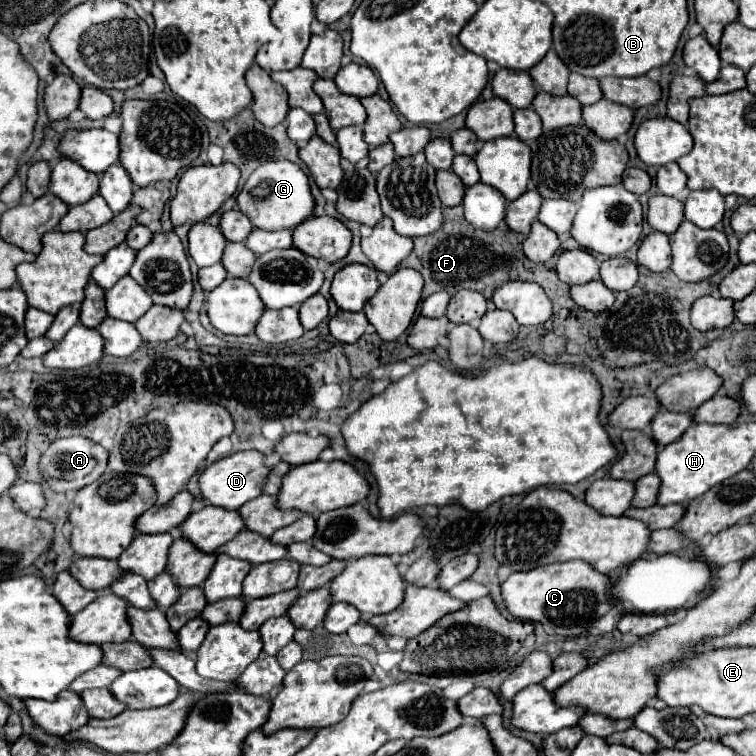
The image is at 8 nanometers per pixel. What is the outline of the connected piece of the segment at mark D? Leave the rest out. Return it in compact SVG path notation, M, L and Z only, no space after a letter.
M239 451L231 457L219 459L219 461L211 463L209 467L205 467L203 473L199 475L199 491L201 491L203 501L207 501L209 505L215 505L215 507L223 507L223 509L239 509L243 503L261 495L263 479L269 473L263 459L265 457L257 451Z

